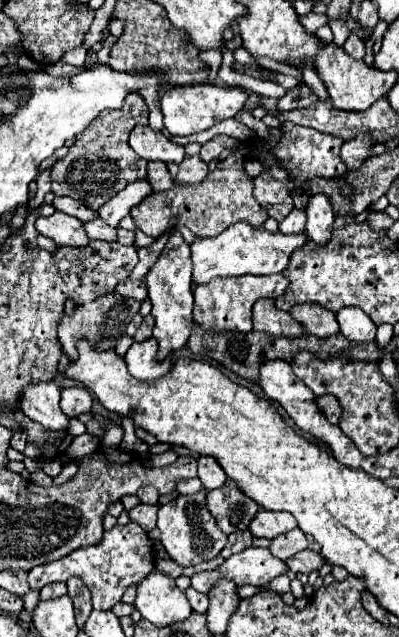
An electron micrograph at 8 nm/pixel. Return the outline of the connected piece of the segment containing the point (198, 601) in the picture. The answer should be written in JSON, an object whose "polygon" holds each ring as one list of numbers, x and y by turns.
{"polygon":[[188,588,188,590,186,590,186,598,188,598,188,602,190,602,190,606,192,606,194,612,204,614,204,612,208,610,208,596,206,596,206,594,196,592,194,588]]}

